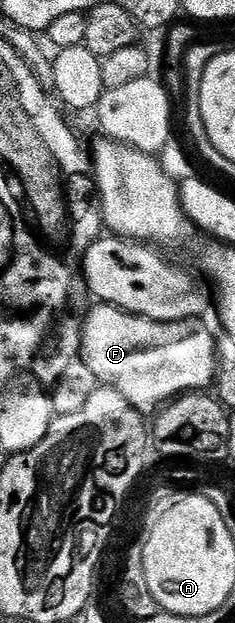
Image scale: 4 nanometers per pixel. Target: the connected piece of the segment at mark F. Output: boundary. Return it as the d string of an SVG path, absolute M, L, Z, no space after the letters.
M101 303L86 313L81 360L97 374L100 385L115 388L144 414L158 413L177 396L210 389L219 371L217 336L203 322L157 322Z

